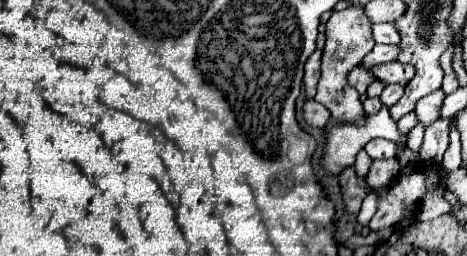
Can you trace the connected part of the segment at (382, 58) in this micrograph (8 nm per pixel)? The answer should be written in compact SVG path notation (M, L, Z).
M375 44L373 50L363 58L361 66L363 68L375 68L381 64L387 64L391 60L395 60L395 54L399 54L399 46L383 46L383 44Z

